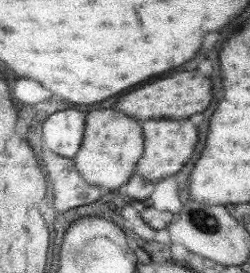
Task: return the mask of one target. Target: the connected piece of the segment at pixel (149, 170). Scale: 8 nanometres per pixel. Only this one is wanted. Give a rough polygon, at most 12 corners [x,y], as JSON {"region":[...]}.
{"region":[[146,120],[135,172],[180,173],[198,144],[190,120]]}

